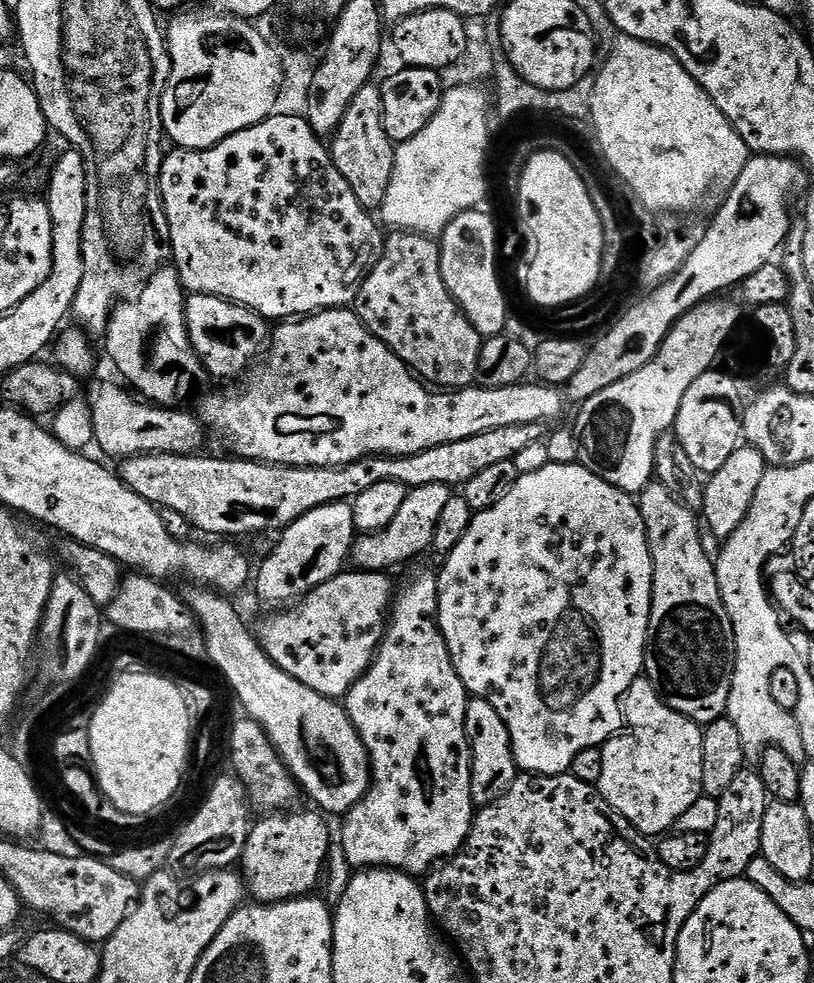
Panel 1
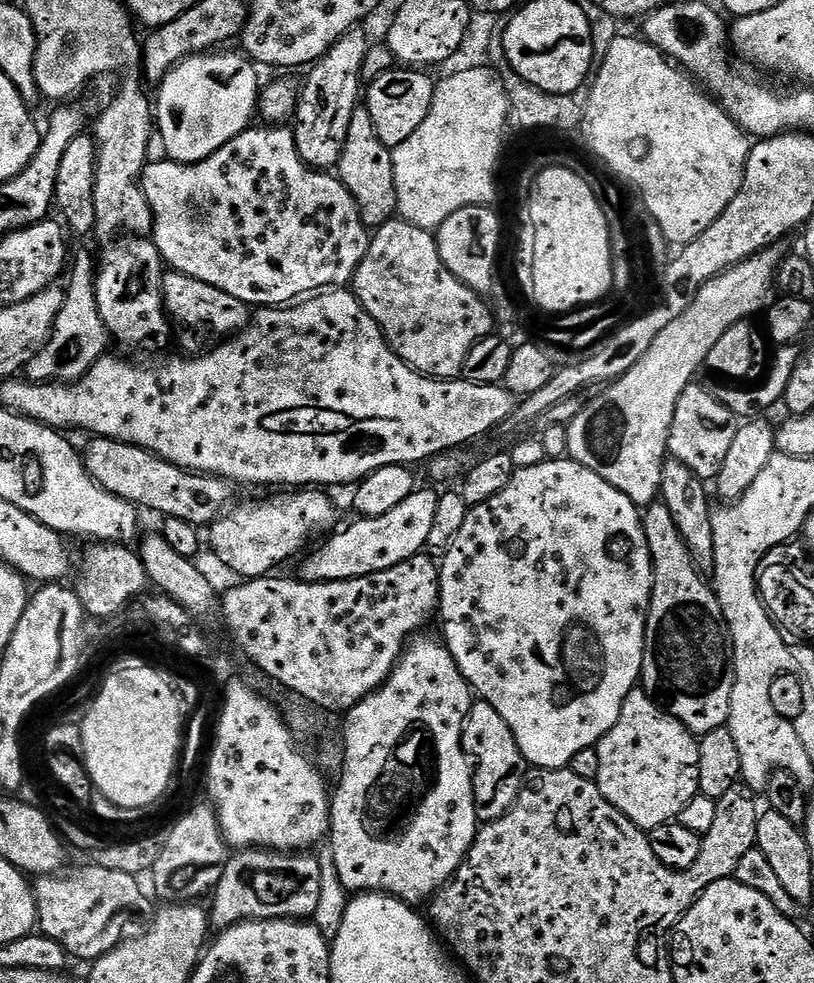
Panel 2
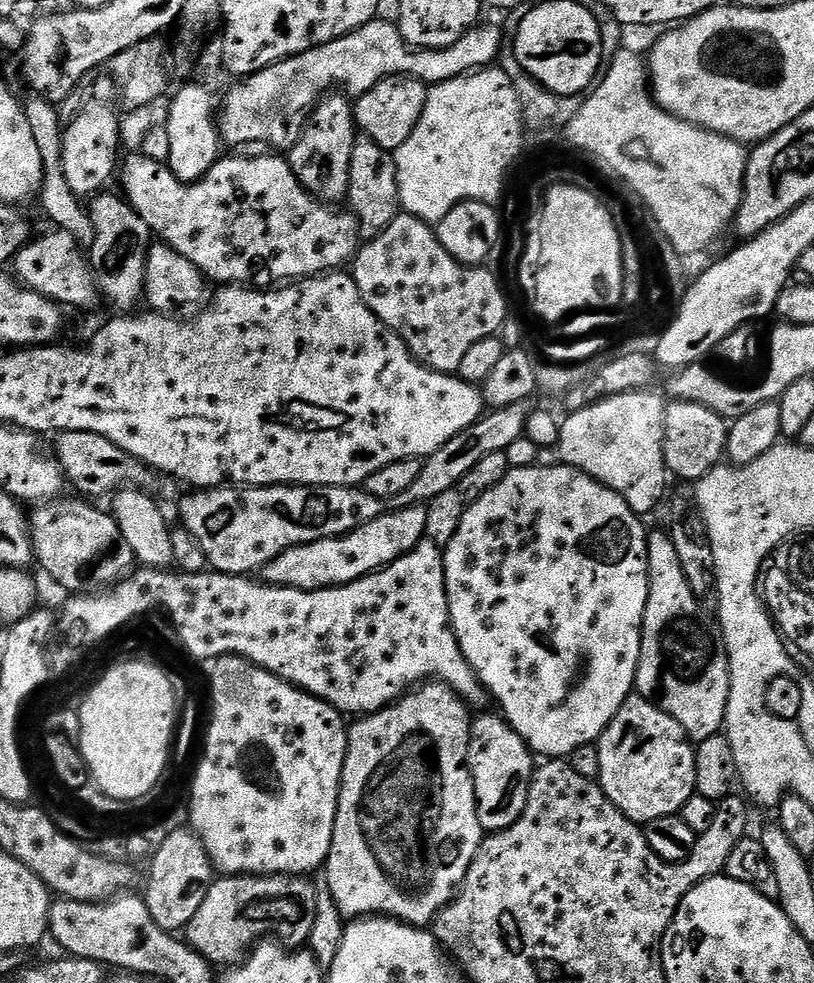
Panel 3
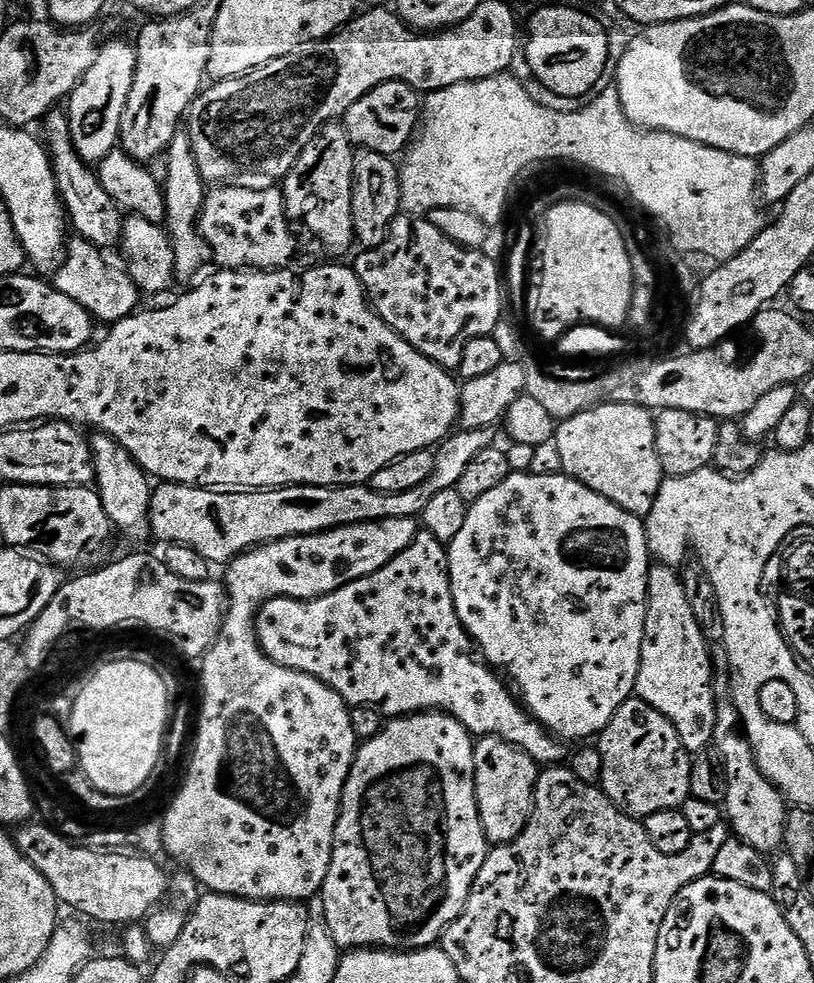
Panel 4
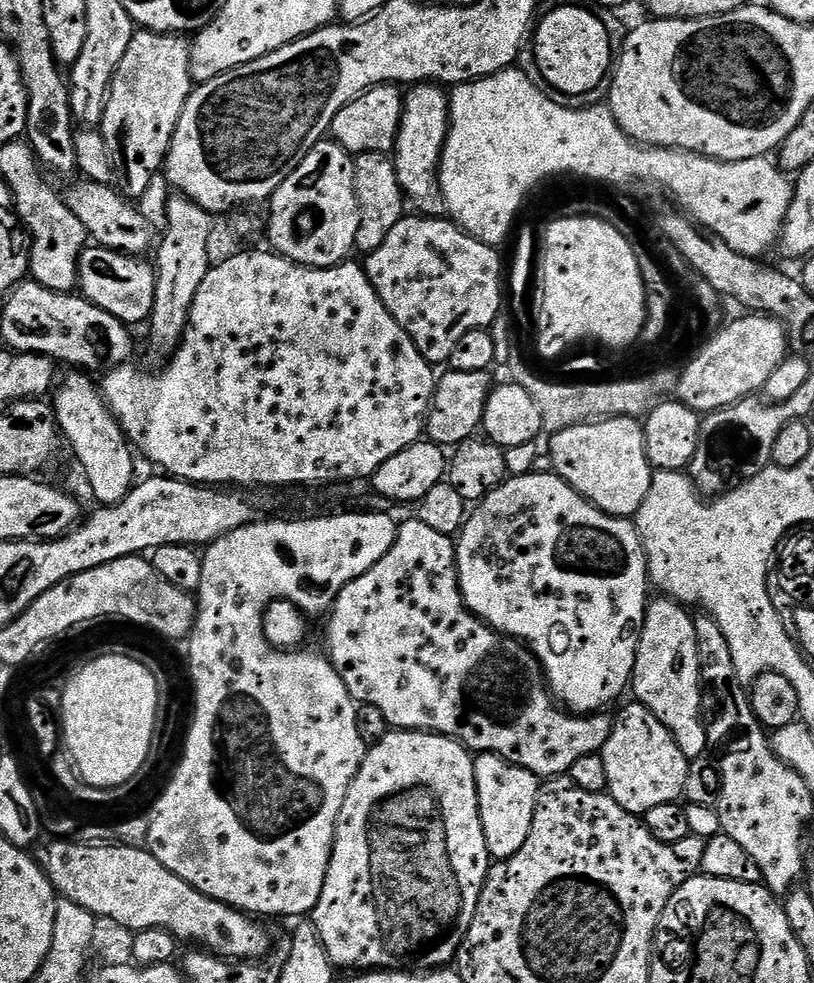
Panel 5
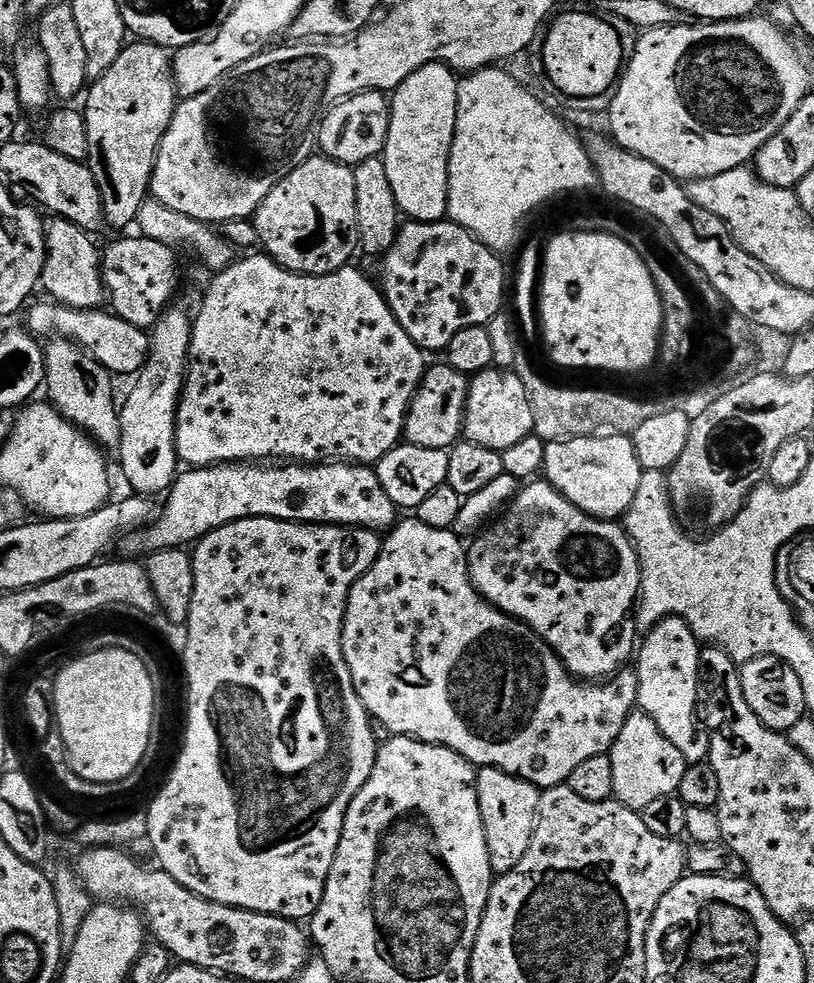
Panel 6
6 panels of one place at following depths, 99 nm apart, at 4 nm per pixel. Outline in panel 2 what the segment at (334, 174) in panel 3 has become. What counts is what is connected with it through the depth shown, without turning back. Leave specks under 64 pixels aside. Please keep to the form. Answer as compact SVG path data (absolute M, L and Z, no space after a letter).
M360 31L347 32L323 58L316 61L304 88L302 84L299 89L294 131L298 152L310 168L332 170L342 158L350 118L354 118L354 110L362 100L360 80L370 47L367 34Z

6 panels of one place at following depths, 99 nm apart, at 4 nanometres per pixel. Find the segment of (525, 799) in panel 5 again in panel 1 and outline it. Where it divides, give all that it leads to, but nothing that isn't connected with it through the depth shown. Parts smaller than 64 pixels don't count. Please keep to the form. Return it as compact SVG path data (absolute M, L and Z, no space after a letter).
M475 698L469 699L466 706L466 734L472 749L470 794L473 805L481 809L498 802L498 798L502 798L502 794L510 790L510 786L518 775L518 769L510 742L510 730L506 730L506 722L502 722L498 710L494 710L490 702Z

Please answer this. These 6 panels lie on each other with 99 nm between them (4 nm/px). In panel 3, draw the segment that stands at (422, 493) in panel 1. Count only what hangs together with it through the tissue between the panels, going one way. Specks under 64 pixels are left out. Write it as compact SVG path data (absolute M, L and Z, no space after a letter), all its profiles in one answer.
M417 506L414 508L402 508L399 510L385 511L384 515L374 518L366 526L356 528L346 536L331 536L318 542L310 542L302 546L294 546L278 558L274 558L265 568L262 569L262 580L266 584L274 584L281 588L339 588L341 584L352 584L356 580L362 579L370 572L377 572L387 564L393 564L398 558L402 558L414 546L418 546L420 541L425 539L426 530L426 507Z

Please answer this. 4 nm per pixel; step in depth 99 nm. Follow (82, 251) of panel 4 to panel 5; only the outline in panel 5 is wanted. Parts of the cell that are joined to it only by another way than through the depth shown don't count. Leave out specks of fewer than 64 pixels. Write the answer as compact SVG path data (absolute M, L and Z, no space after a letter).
M89 246L80 255L79 291L85 300L94 306L114 314L123 324L137 326L149 319L154 306L156 270L147 259L127 256L125 252L115 252L109 248Z

